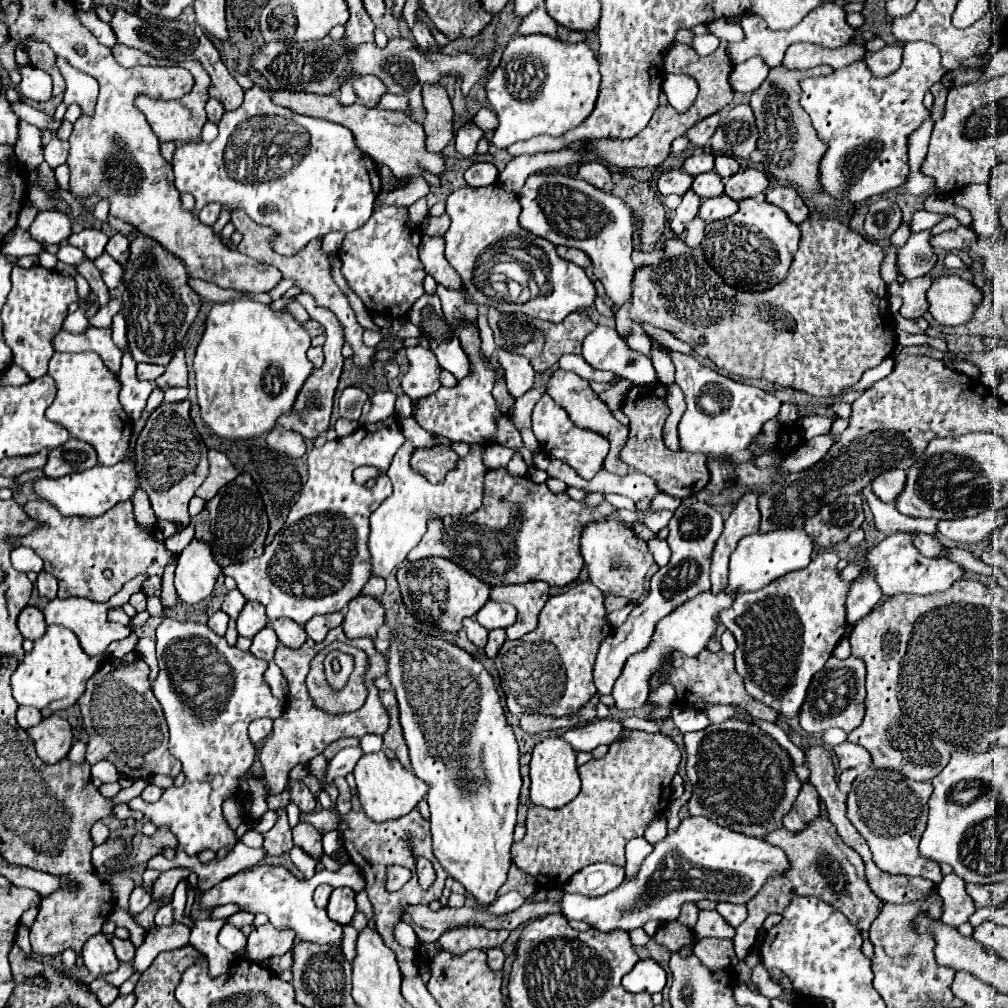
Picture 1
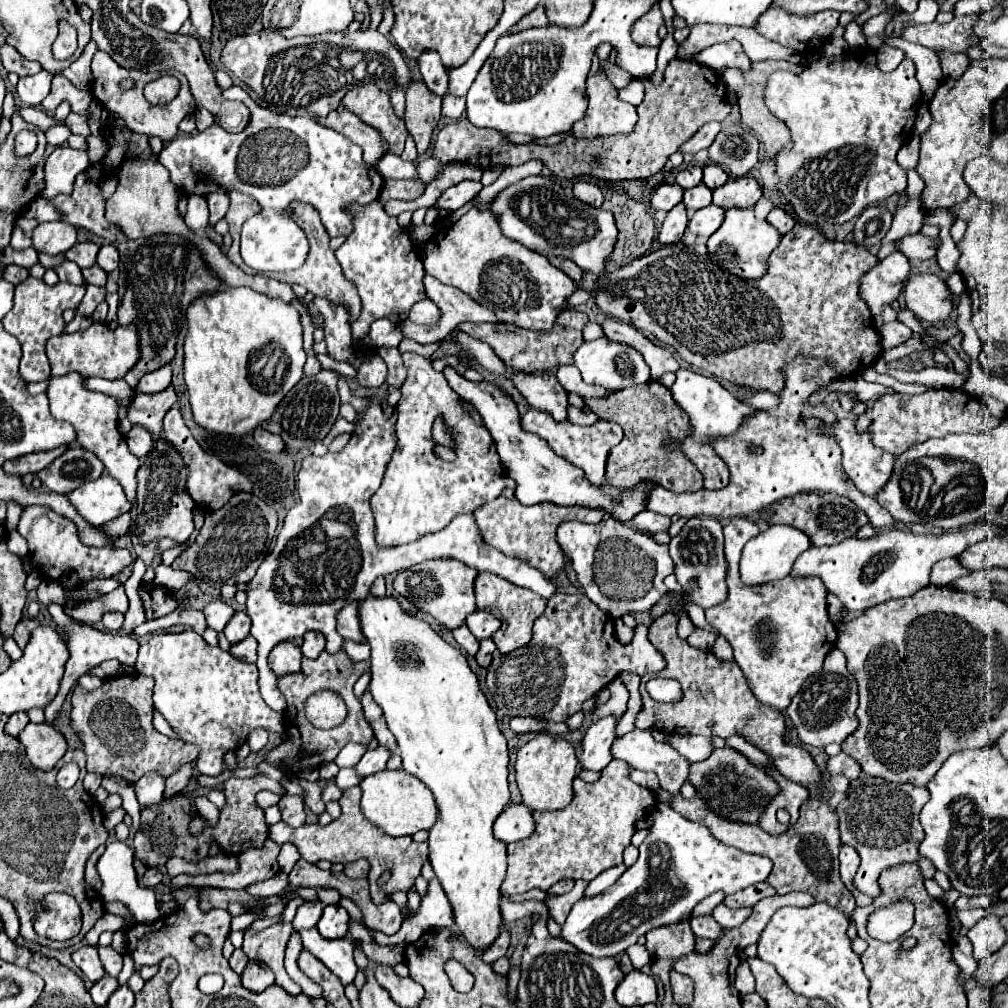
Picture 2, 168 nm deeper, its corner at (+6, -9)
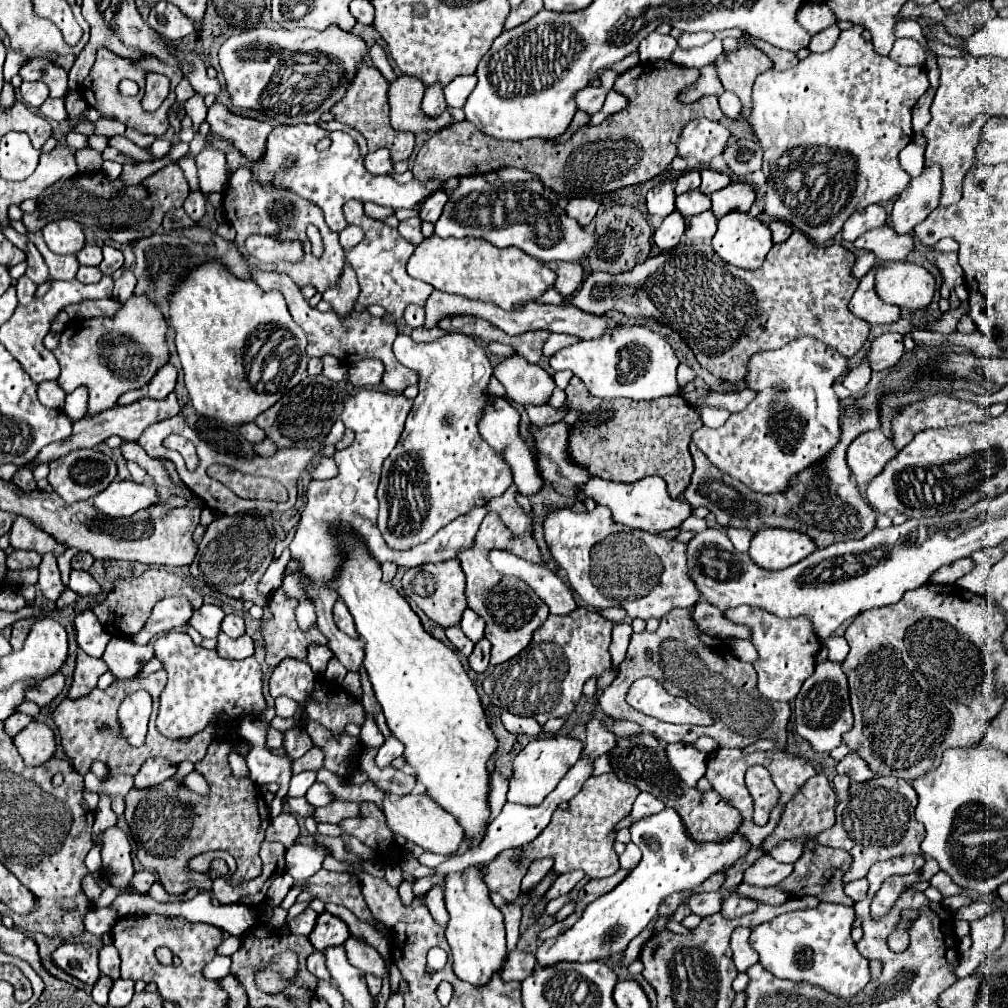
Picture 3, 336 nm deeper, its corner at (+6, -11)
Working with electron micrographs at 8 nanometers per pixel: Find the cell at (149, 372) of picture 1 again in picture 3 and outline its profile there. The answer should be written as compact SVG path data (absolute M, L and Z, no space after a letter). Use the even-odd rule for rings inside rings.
M166 363L150 379L150 385L146 385L146 391L150 399L164 399L174 389L174 385L176 385L176 369L172 363Z

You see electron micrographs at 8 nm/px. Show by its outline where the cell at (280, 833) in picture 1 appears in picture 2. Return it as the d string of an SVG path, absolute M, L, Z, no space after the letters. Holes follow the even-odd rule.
M266 839L262 849L246 849L244 853L238 855L238 871L234 873L208 873L208 875L198 875L194 881L194 887L216 887L216 889L244 889L250 883L266 881L274 877L280 867L278 867L278 857L280 845L274 843L272 839Z

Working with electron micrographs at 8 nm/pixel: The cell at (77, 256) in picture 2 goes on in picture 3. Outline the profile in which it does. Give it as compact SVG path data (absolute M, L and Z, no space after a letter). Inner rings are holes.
M86 245L82 251L76 253L80 265L100 265L102 261L102 249L96 245Z

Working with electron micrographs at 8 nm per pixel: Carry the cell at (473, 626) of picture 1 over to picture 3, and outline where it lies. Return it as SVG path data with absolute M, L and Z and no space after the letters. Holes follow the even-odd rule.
M448 627L448 629L446 629L446 637L448 637L450 643L452 643L460 653L464 653L466 657L472 653L474 643L472 643L464 633L462 633L460 627Z

